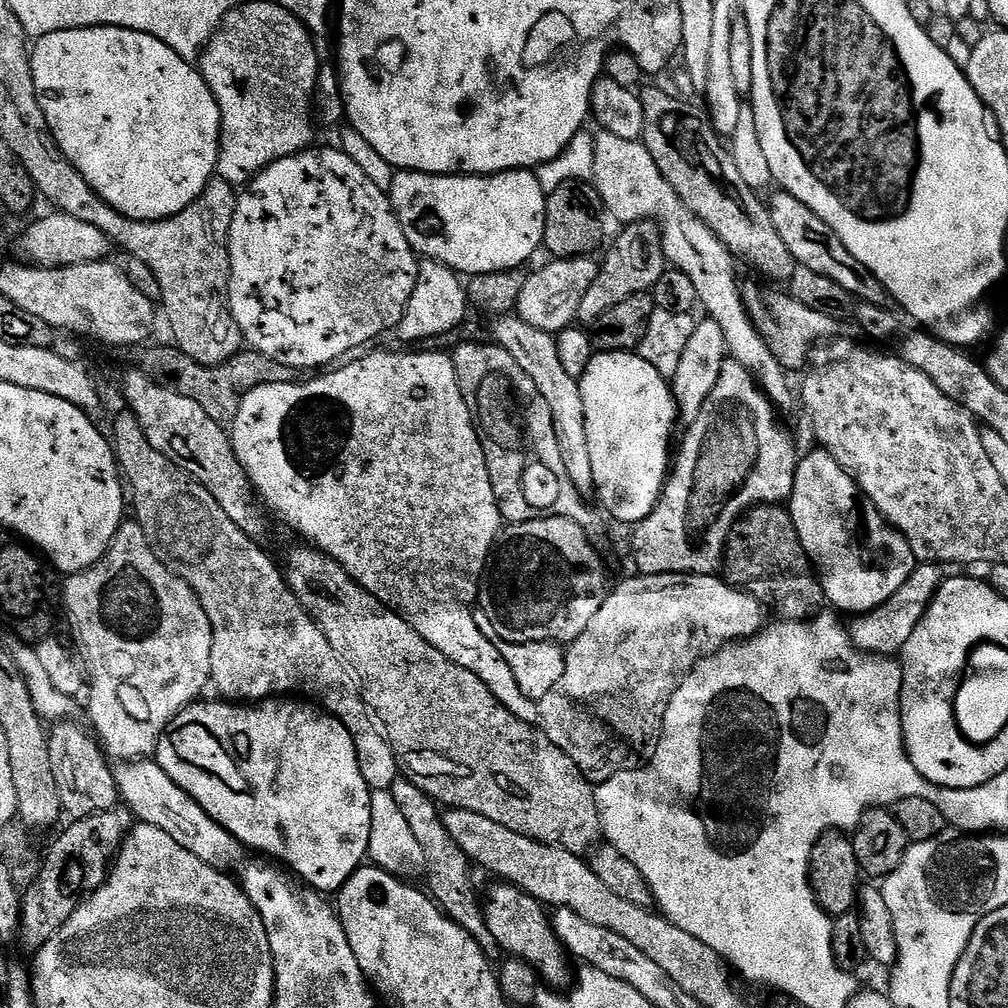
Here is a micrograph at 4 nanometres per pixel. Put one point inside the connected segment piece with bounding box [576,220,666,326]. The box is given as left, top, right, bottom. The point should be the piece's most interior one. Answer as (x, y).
(634, 262)

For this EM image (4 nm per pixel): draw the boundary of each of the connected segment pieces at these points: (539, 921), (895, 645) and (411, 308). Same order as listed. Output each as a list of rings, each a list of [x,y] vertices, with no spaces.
[[[492,882],[488,888],[488,901],[482,904],[485,924],[494,936],[502,953],[509,957],[519,957],[529,967],[535,969],[541,981],[549,980],[549,985],[560,986],[568,976],[569,957],[566,955],[560,939],[552,930],[549,915],[540,901],[527,896],[521,888],[515,888],[507,882]]]
[[[917,563],[913,567],[910,578],[898,586],[898,594],[886,598],[882,606],[878,606],[872,612],[866,612],[855,617],[852,625],[847,625],[846,631],[852,640],[853,648],[859,652],[869,652],[871,656],[899,657],[903,652],[906,642],[910,642],[910,634],[914,634],[914,626],[922,620],[928,605],[936,596],[936,589],[942,583],[941,565]]]
[[[427,258],[421,259],[419,266],[414,294],[410,294],[406,314],[402,314],[402,322],[394,329],[395,335],[400,335],[409,342],[448,336],[463,322],[464,315],[470,312],[465,281],[457,273],[446,265]]]

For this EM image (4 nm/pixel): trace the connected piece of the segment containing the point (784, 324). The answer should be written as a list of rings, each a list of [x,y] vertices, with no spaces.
[[[745,287],[742,295],[753,324],[762,334],[762,338],[768,344],[774,358],[778,358],[778,362],[785,370],[800,367],[803,369],[813,347],[821,342],[831,341],[839,333],[836,331],[839,330],[841,321],[837,317],[818,314],[818,310],[810,310],[810,306],[802,306],[802,302],[798,302],[787,294],[773,298],[772,312],[760,301],[758,289]]]

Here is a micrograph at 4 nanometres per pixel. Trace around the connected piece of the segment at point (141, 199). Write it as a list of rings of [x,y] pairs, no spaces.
[[[75,28],[74,30],[58,30],[54,34],[46,34],[35,41],[30,48],[32,77],[36,87],[36,97],[44,117],[48,123],[48,131],[52,134],[57,146],[70,163],[86,178],[86,182],[114,210],[132,220],[165,220],[167,216],[178,214],[190,206],[202,194],[209,180],[217,175],[216,163],[220,157],[220,107],[204,81],[203,75],[189,61],[183,60],[166,42],[154,38],[150,34],[142,34],[129,28]]]

